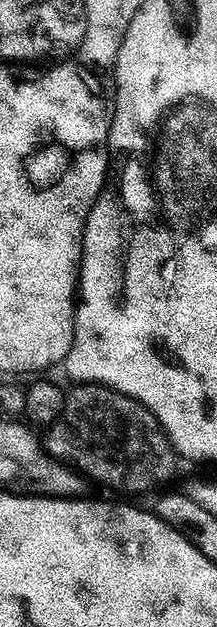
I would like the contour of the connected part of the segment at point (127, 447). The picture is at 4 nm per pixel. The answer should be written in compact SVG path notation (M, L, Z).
M77 383L72 388L61 416L43 433L43 448L54 461L121 493L156 494L172 486L179 454L146 405L107 385Z

